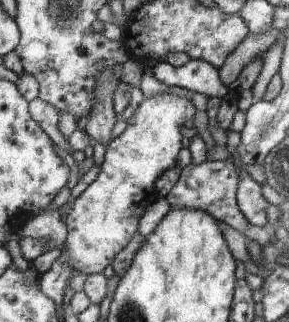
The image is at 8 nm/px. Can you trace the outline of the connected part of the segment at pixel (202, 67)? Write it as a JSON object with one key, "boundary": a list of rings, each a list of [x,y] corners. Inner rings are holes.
{"boundary":[[[189,60],[180,67],[174,67],[163,61],[156,64],[150,71],[165,85],[183,87],[190,90],[190,93],[204,93],[209,98],[224,98],[232,90],[232,87],[221,81],[217,67],[205,60]]]}

